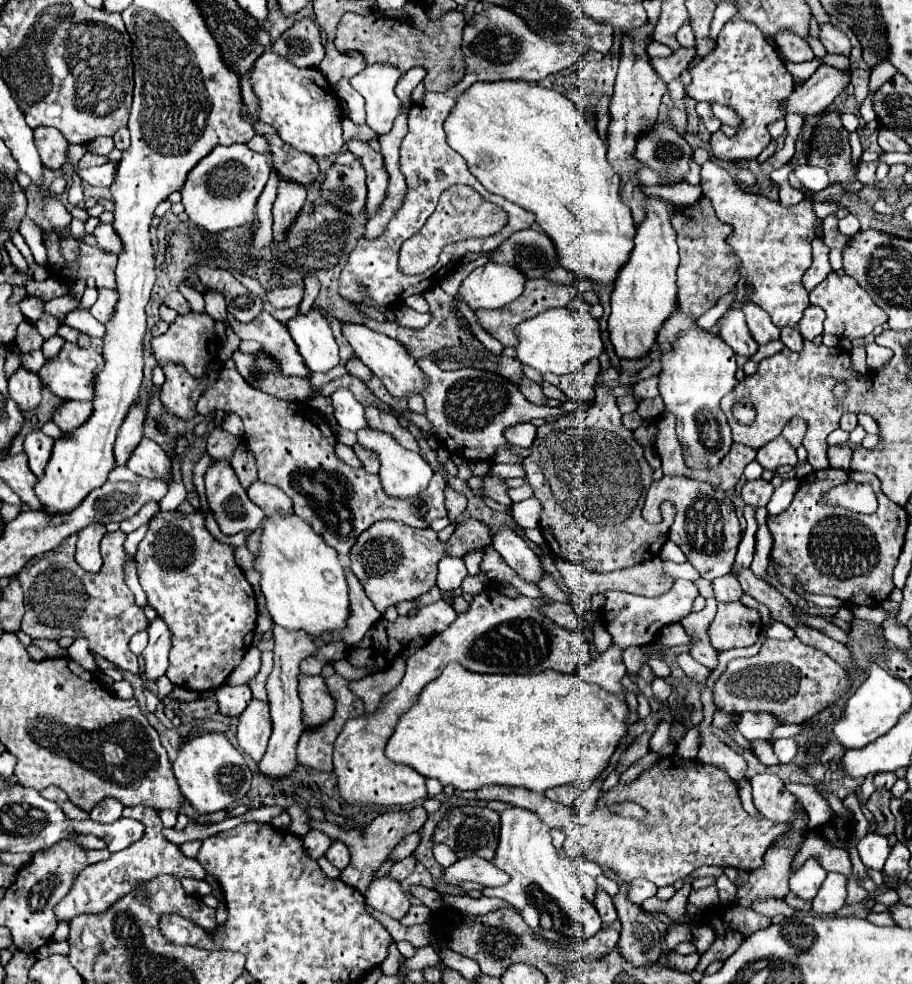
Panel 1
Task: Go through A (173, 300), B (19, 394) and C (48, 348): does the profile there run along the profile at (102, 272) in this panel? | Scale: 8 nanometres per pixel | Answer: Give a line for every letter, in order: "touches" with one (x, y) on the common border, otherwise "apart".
A: apart
B: apart
C: apart

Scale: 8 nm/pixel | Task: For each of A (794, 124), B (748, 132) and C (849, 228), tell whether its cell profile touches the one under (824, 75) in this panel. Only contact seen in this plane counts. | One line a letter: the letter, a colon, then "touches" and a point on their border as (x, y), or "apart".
A: touches (795, 113)
B: touches (786, 98)
C: apart

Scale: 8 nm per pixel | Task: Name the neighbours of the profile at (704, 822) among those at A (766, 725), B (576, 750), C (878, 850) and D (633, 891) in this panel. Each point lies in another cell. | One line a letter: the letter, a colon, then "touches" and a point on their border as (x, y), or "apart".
A: apart
B: touches (510, 785)
C: apart
D: touches (643, 878)

